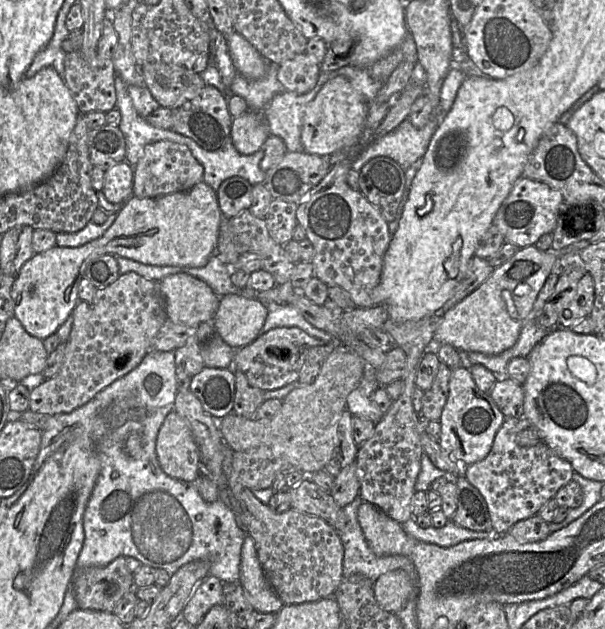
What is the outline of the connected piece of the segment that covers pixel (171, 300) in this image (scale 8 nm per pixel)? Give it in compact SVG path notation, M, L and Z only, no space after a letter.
M178 273L164 277L158 284L172 322L197 327L214 319L220 297L204 281Z

